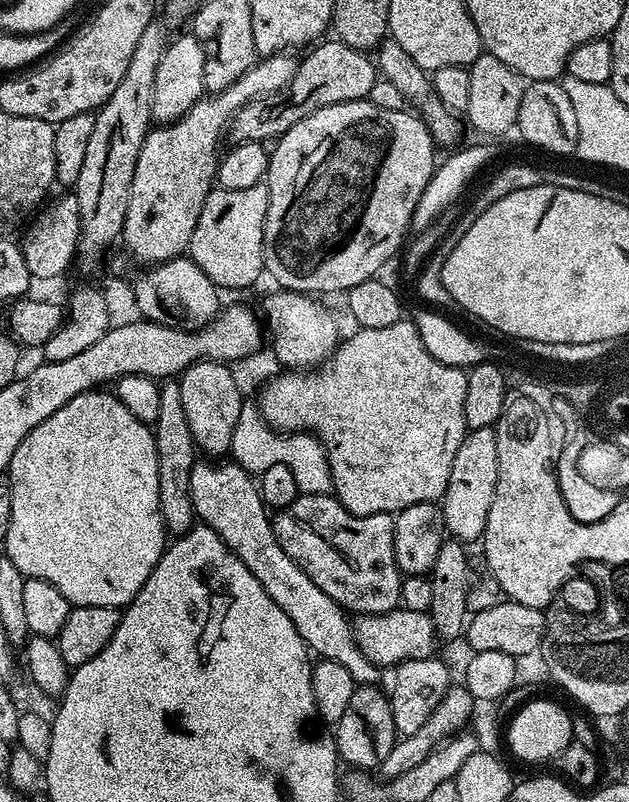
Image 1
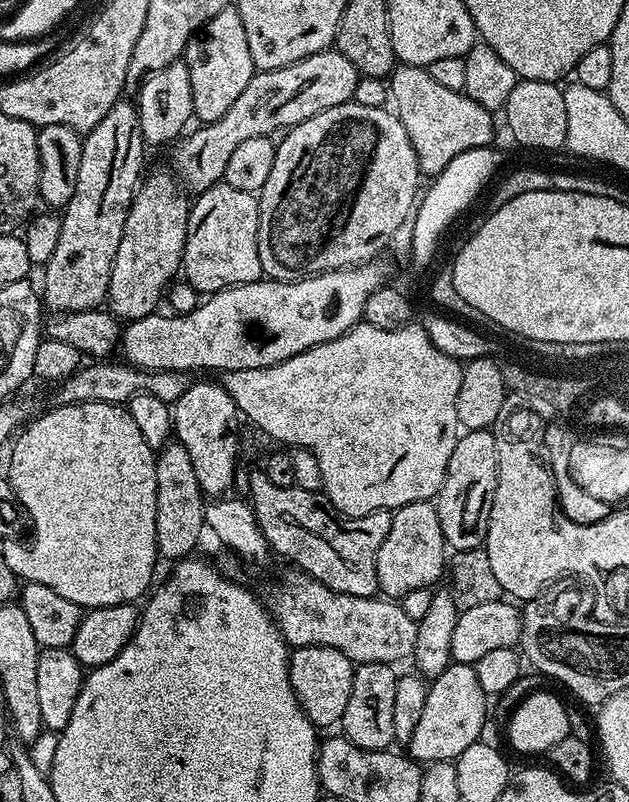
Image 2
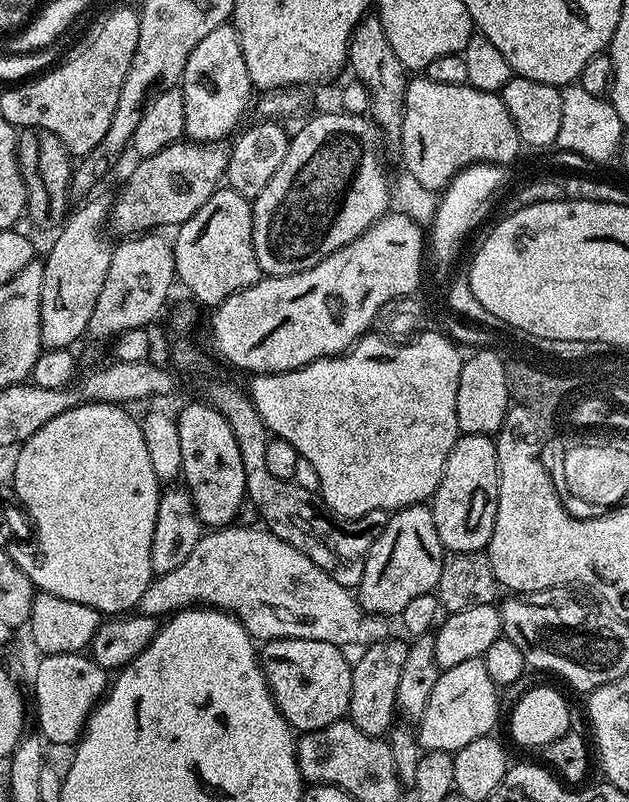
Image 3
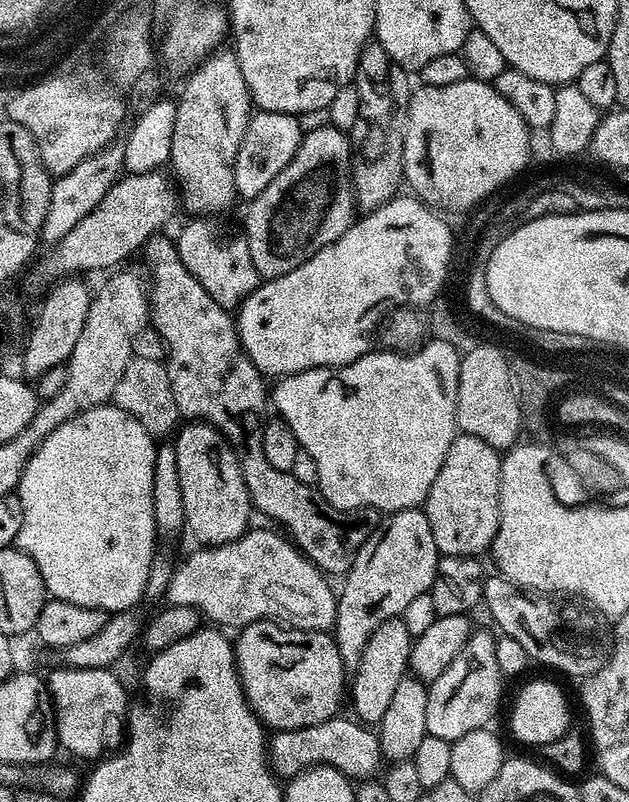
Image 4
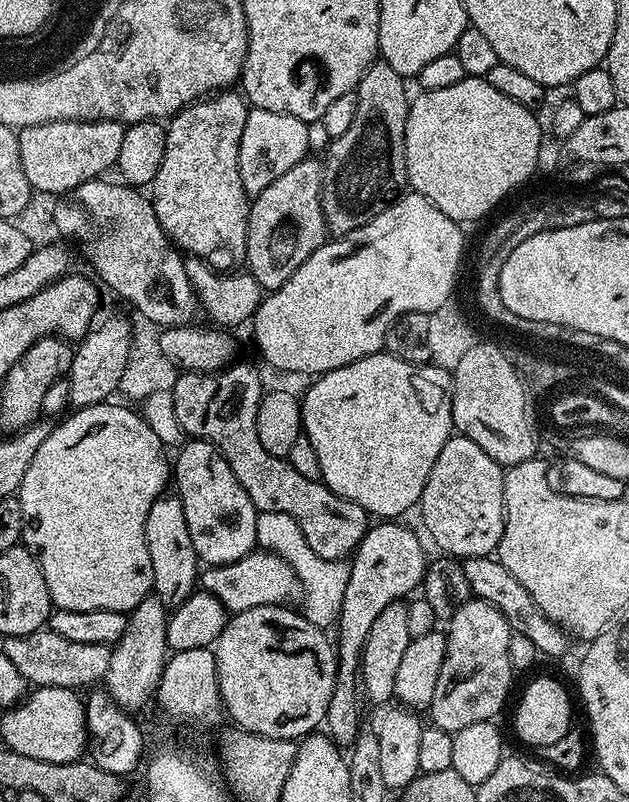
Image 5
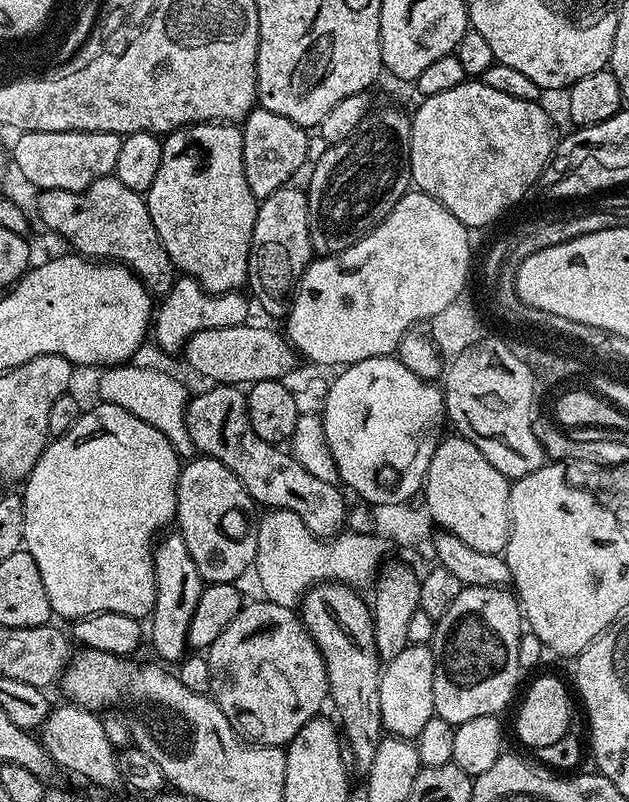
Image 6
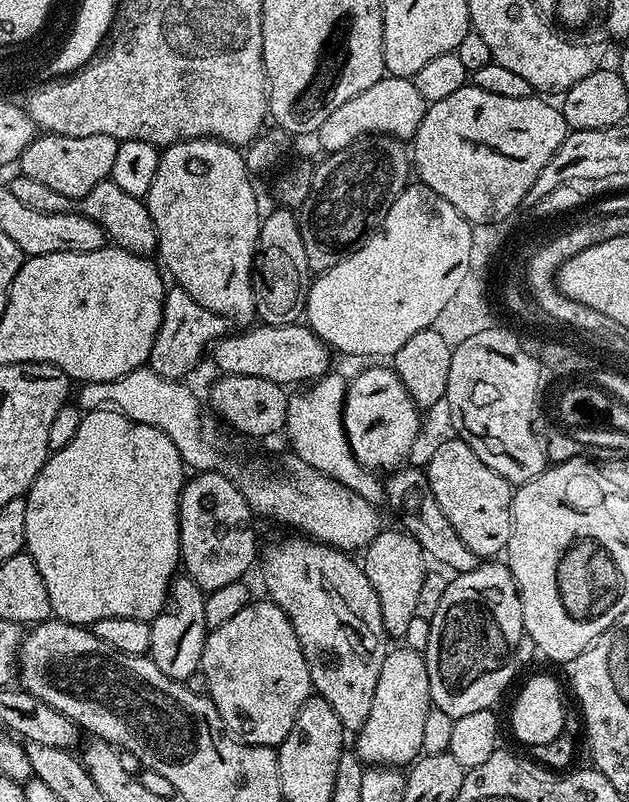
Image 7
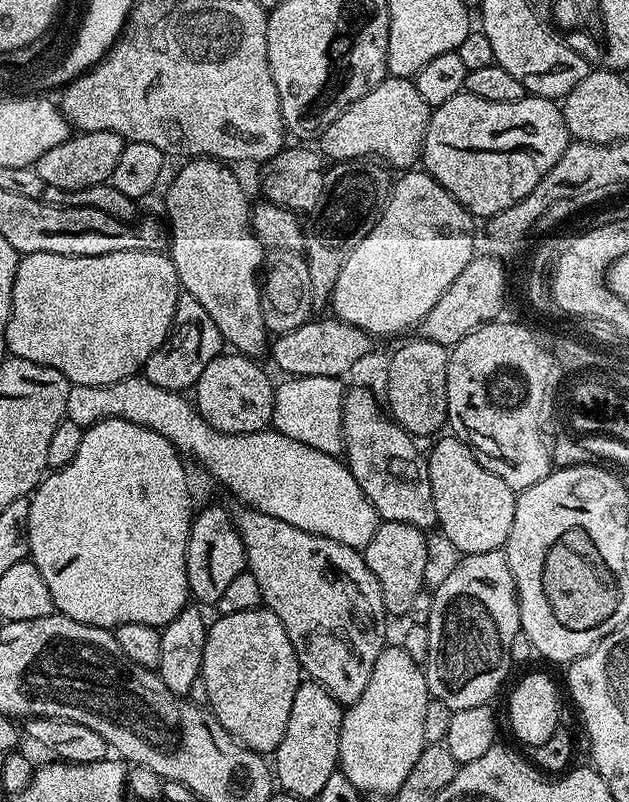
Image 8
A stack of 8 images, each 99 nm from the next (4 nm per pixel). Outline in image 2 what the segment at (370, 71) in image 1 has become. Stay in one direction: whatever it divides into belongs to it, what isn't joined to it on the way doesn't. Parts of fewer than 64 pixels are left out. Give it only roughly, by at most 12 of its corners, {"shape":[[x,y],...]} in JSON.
{"shape":[[335,50],[257,71],[218,122],[175,141],[189,193],[223,181],[234,149],[349,103]]}

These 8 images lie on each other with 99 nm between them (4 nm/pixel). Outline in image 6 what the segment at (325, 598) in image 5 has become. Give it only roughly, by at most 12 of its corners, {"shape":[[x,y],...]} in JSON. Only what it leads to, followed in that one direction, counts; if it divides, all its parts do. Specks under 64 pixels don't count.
{"shape":[[293,511],[258,519],[261,595],[293,609],[319,583],[373,581],[389,541],[323,538]]}

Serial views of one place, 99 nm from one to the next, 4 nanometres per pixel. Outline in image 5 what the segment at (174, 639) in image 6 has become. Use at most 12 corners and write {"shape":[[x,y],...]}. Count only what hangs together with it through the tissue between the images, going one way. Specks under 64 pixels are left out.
{"shape":[[177,495],[155,500],[144,533],[153,593],[167,608],[200,573]]}

